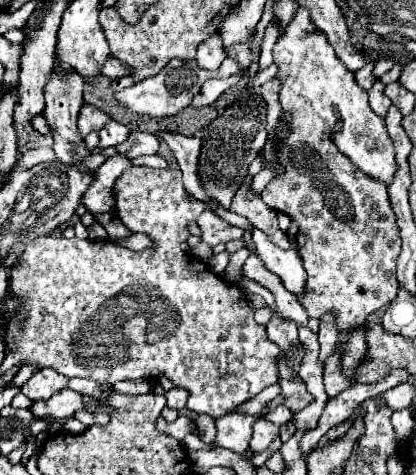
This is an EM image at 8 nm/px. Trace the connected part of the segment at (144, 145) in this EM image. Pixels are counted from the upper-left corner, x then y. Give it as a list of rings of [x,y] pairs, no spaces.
[[[132,132],[126,142],[116,146],[116,150],[130,160],[144,156],[144,154],[156,154],[158,148],[160,148],[158,136],[148,134],[148,132]]]

